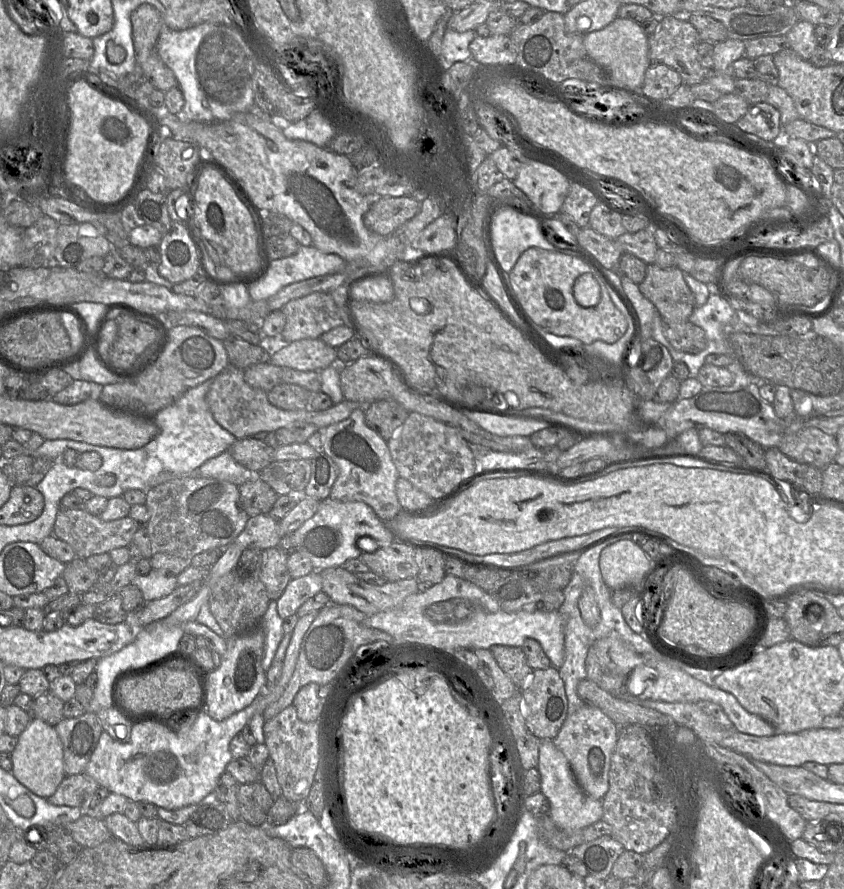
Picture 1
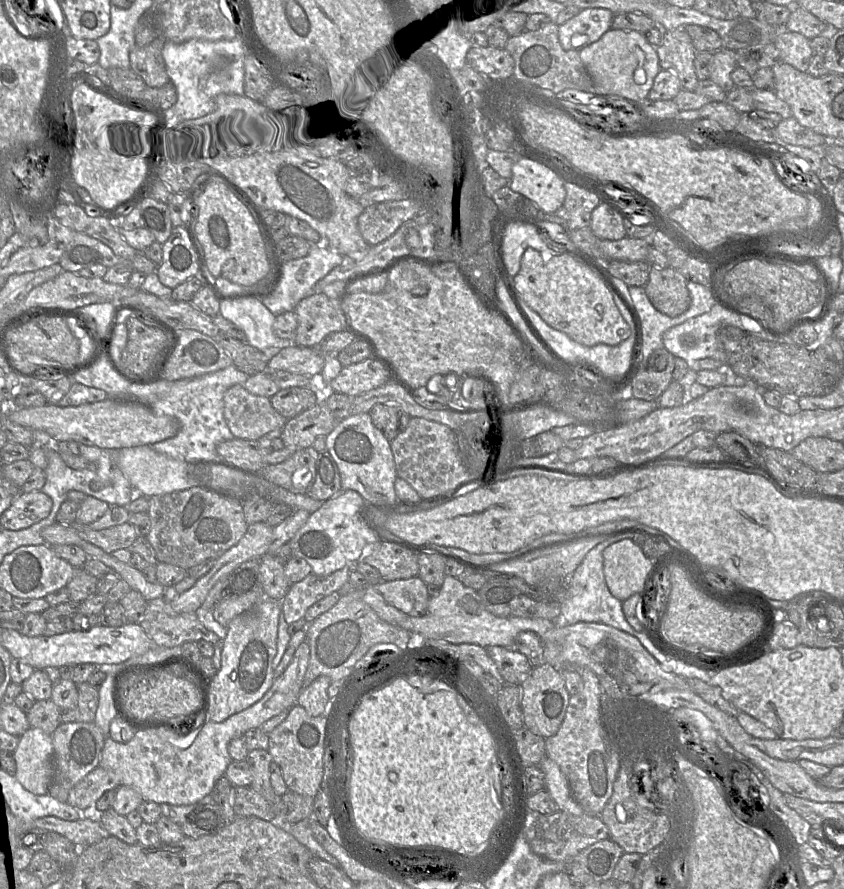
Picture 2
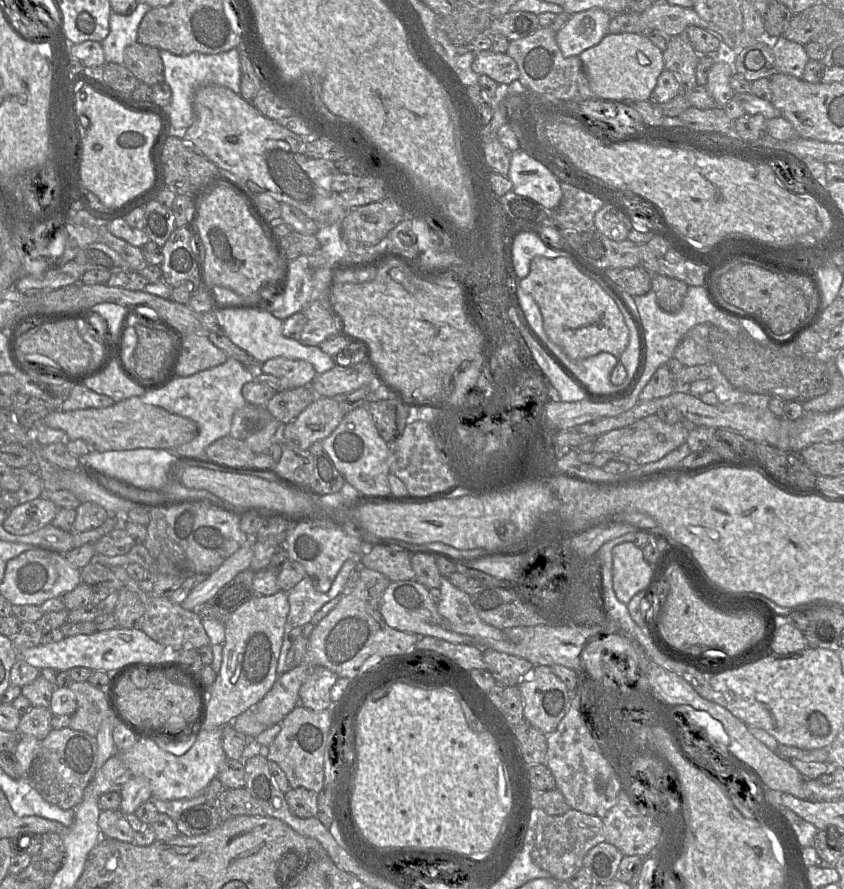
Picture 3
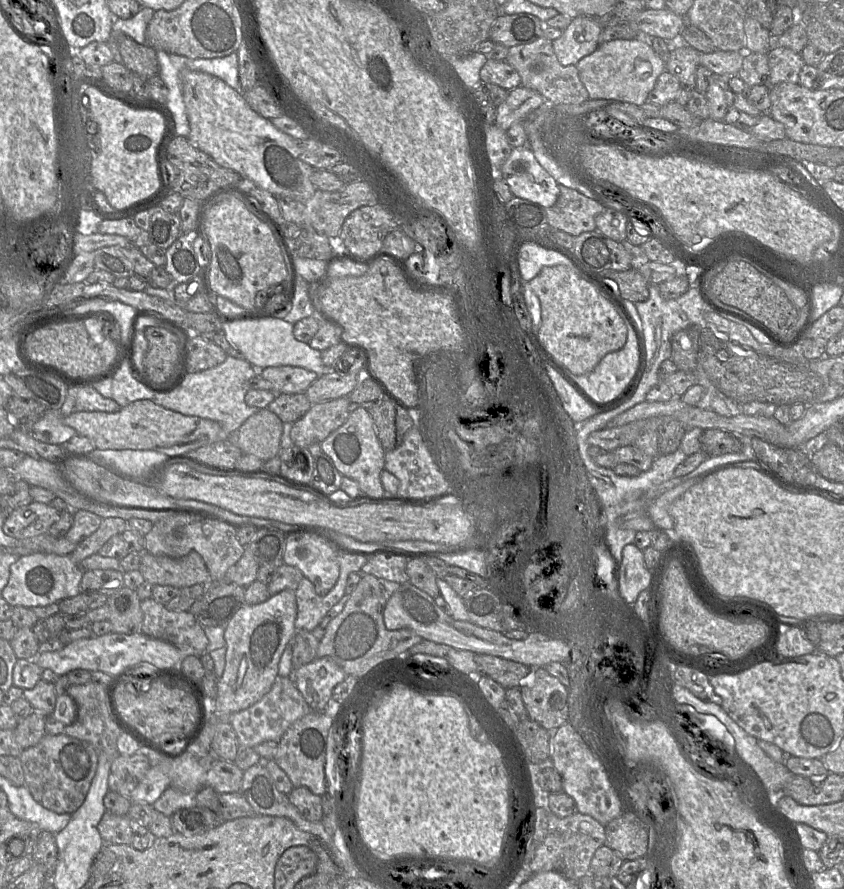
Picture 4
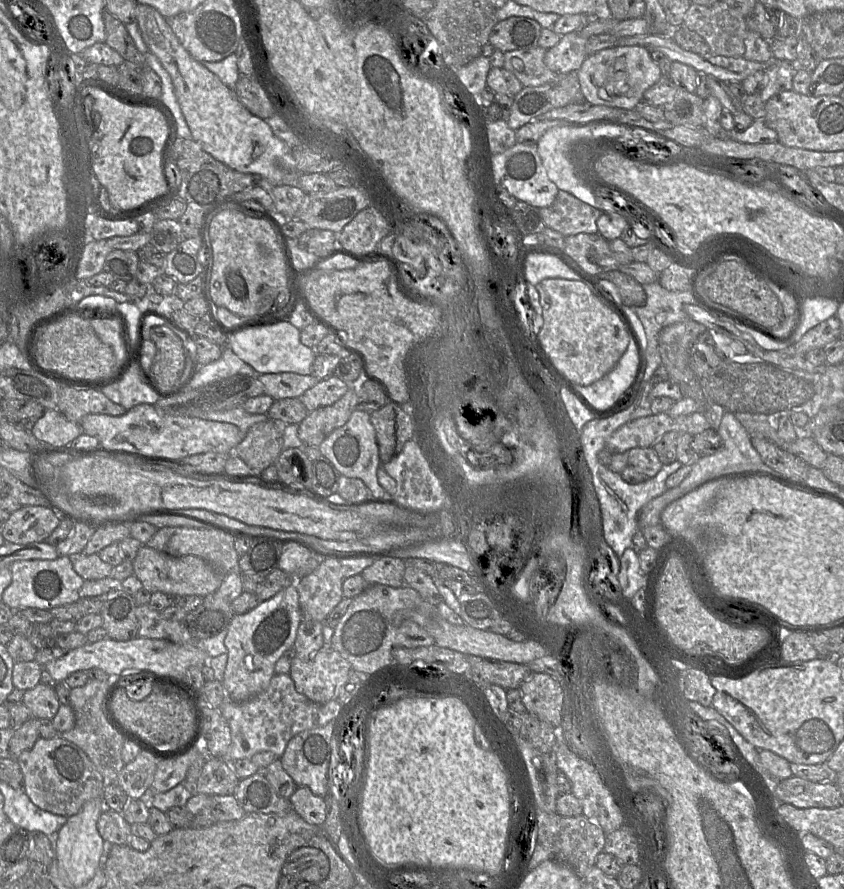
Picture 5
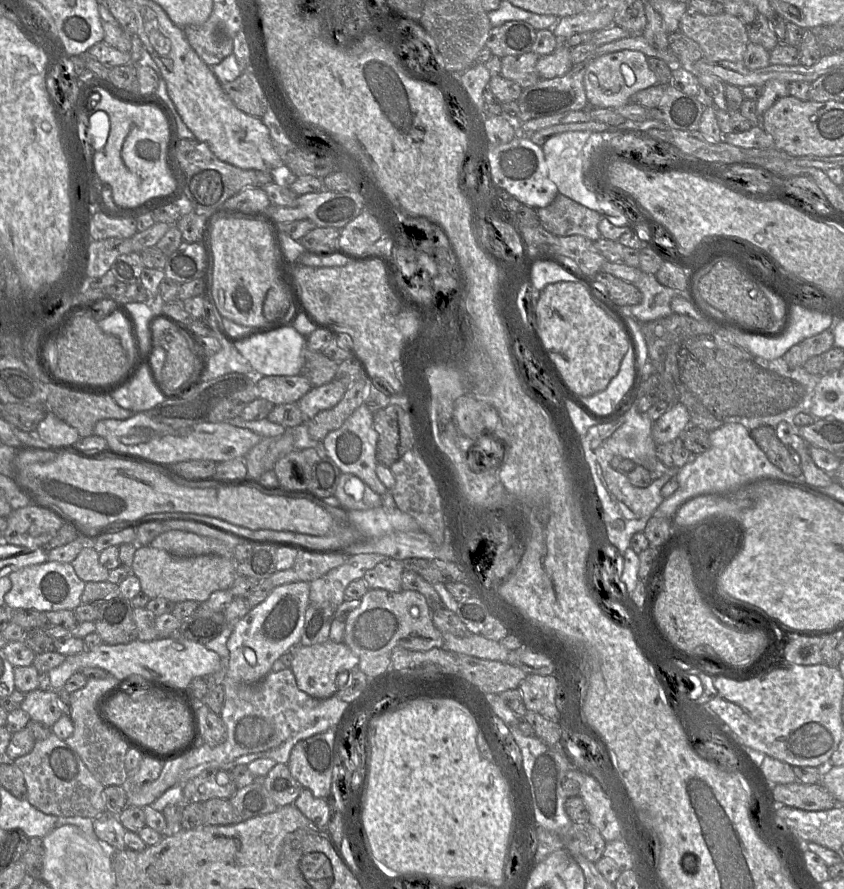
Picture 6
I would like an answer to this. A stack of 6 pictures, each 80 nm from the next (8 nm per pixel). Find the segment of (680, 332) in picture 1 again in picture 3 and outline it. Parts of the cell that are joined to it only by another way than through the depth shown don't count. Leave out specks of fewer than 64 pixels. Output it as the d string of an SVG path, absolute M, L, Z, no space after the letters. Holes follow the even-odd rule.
M652 274L651 289L656 294L660 308L672 314L677 313L681 309L688 285L675 278Z

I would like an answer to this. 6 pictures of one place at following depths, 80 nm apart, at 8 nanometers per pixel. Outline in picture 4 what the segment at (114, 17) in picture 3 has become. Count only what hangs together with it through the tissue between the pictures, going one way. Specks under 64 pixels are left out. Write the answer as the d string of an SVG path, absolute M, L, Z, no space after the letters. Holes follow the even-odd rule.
M141 7L139 12L132 18L114 18L110 38L107 42L114 61L122 62L122 56L117 47L117 36L128 35L139 44L146 44L146 29L154 10L150 7Z

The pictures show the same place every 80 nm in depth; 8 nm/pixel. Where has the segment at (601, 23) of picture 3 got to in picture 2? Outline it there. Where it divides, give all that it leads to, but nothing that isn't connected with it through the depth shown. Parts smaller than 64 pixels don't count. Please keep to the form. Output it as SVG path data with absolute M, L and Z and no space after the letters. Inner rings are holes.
M605 8L581 9L574 17L559 25L558 39L565 50L580 51L597 41L611 29L614 13Z

